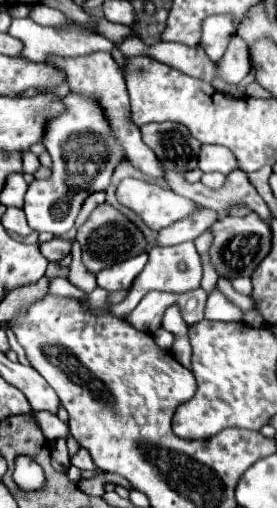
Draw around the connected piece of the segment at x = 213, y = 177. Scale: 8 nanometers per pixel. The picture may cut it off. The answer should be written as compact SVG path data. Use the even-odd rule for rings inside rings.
M208 172L208 174L202 176L202 182L210 188L222 188L224 182L226 182L226 176L220 174L220 172Z

